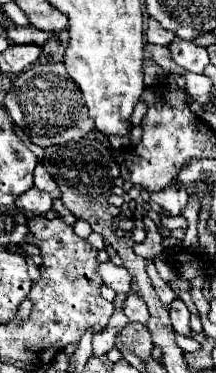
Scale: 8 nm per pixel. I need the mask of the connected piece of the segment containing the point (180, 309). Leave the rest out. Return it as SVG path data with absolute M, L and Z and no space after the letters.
M174 300L172 308L170 308L170 318L172 318L172 326L174 332L186 338L192 338L192 330L190 330L190 312L186 308L186 304L182 300Z

